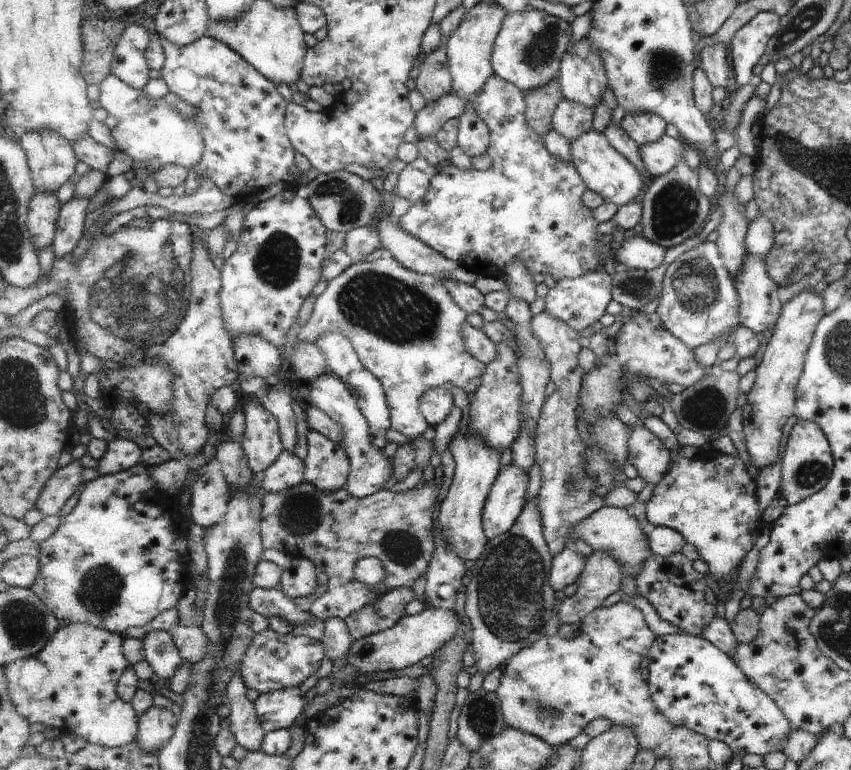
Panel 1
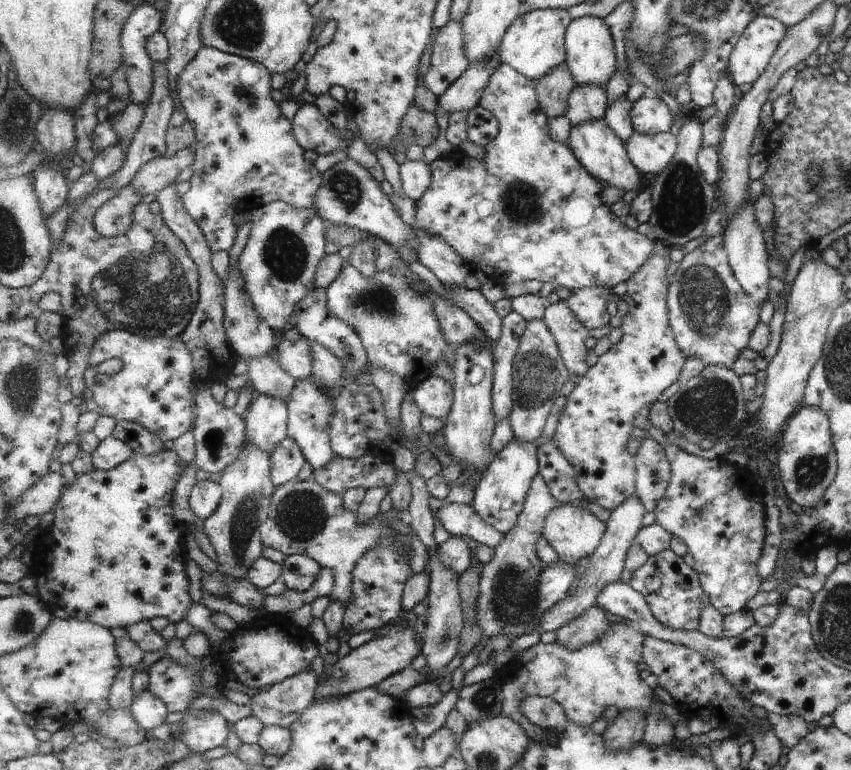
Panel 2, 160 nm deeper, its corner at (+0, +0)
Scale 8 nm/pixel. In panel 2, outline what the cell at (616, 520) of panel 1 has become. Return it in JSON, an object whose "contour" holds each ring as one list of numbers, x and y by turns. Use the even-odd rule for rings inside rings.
{"contour":[[562,503,549,513,543,529,543,536,557,552,559,561,574,566,579,562,579,558,585,558,585,556,591,558,595,548,602,544,606,530,607,523,597,518,597,515,589,509]]}

